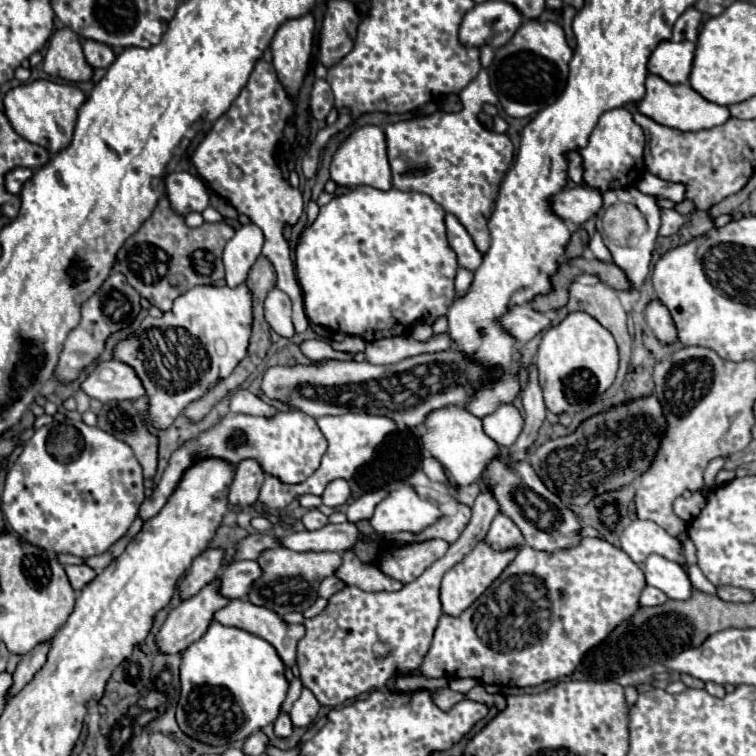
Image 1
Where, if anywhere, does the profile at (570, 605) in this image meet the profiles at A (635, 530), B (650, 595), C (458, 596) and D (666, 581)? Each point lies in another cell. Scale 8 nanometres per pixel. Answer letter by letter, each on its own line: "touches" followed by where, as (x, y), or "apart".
A: touches (629, 556)
B: touches (640, 595)
C: touches (486, 588)
D: touches (644, 575)

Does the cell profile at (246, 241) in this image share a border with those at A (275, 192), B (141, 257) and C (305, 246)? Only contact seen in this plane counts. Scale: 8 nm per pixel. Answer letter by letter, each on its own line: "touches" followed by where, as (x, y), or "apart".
A: touches (263, 235)
B: touches (222, 259)
C: apart

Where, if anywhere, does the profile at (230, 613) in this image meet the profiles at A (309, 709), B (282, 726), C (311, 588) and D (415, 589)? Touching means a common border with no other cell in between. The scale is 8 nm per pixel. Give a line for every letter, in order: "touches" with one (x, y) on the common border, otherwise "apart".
A: apart
B: apart
C: touches (263, 606)
D: touches (296, 645)

